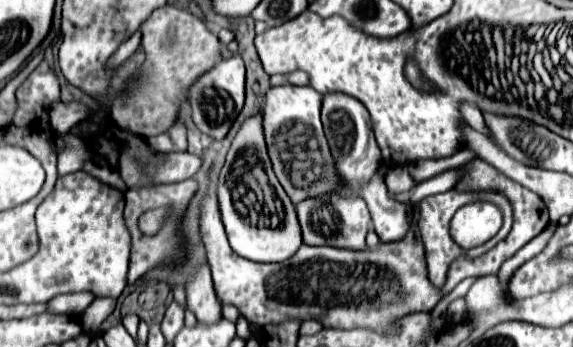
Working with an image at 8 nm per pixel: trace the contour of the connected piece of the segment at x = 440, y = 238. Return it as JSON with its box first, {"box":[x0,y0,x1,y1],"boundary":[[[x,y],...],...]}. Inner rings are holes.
{"box":[418,191,512,287],"boundary":[[[450,191],[450,193],[442,193],[442,195],[430,195],[430,197],[426,197],[424,201],[420,201],[418,207],[420,207],[420,221],[418,221],[418,225],[420,225],[422,241],[424,241],[424,247],[426,247],[428,277],[430,277],[430,281],[432,281],[432,285],[436,285],[436,287],[442,287],[442,285],[446,283],[448,267],[450,267],[450,263],[452,263],[454,259],[458,259],[460,255],[476,257],[476,255],[486,253],[486,251],[492,249],[498,241],[502,241],[502,239],[508,235],[510,227],[512,227],[512,207],[510,207],[508,199],[502,197],[500,193],[492,193],[492,191],[488,191],[488,193],[458,193],[458,191]],[[472,201],[488,201],[488,203],[494,203],[494,205],[502,211],[502,227],[500,227],[500,231],[494,235],[492,241],[488,241],[488,243],[484,243],[484,245],[480,245],[480,247],[474,247],[474,249],[468,249],[468,251],[466,251],[466,249],[462,249],[460,245],[456,245],[454,239],[450,237],[450,233],[448,233],[448,223],[450,223],[450,219],[452,219],[452,215],[456,213],[456,209],[460,209],[462,205],[472,203]]]}

